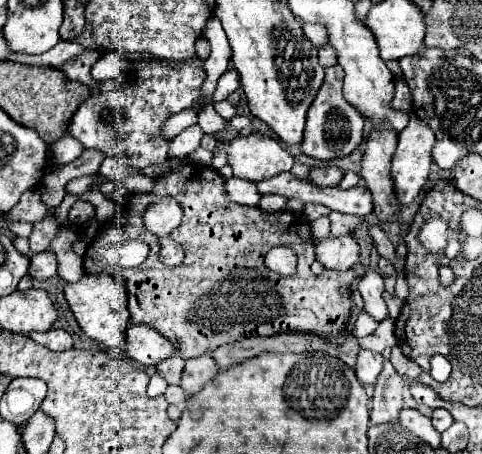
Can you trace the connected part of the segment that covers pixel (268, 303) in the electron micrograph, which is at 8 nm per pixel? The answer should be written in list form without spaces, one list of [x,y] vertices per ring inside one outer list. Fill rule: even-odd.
[[[185,164],[177,166],[171,174],[161,176],[155,180],[155,188],[151,194],[133,194],[129,198],[129,206],[125,214],[119,218],[119,222],[109,220],[103,224],[101,236],[97,242],[93,242],[85,252],[85,270],[87,272],[103,272],[107,270],[105,264],[97,264],[99,244],[105,242],[123,242],[123,240],[143,240],[149,244],[149,256],[147,260],[137,268],[121,268],[119,272],[125,276],[127,292],[129,292],[129,312],[131,312],[131,324],[147,324],[155,330],[163,332],[169,340],[175,342],[179,354],[183,358],[195,358],[203,354],[211,354],[215,348],[249,338],[249,336],[273,336],[287,330],[307,330],[317,336],[325,336],[331,342],[335,342],[335,348],[339,348],[343,336],[345,336],[345,324],[351,310],[351,296],[347,294],[347,286],[355,280],[353,270],[347,272],[333,272],[325,270],[321,276],[311,274],[311,264],[315,262],[315,250],[309,226],[305,222],[305,236],[301,234],[301,216],[293,212],[263,212],[259,208],[251,206],[239,206],[229,200],[225,194],[225,180],[211,168],[201,164]],[[161,198],[175,198],[179,206],[183,208],[183,220],[181,224],[171,232],[171,238],[183,244],[187,256],[179,266],[165,266],[159,260],[159,240],[155,234],[145,232],[143,214],[145,210],[159,202]],[[273,246],[291,246],[297,256],[297,274],[295,276],[279,276],[271,272],[263,260],[265,254]]]

